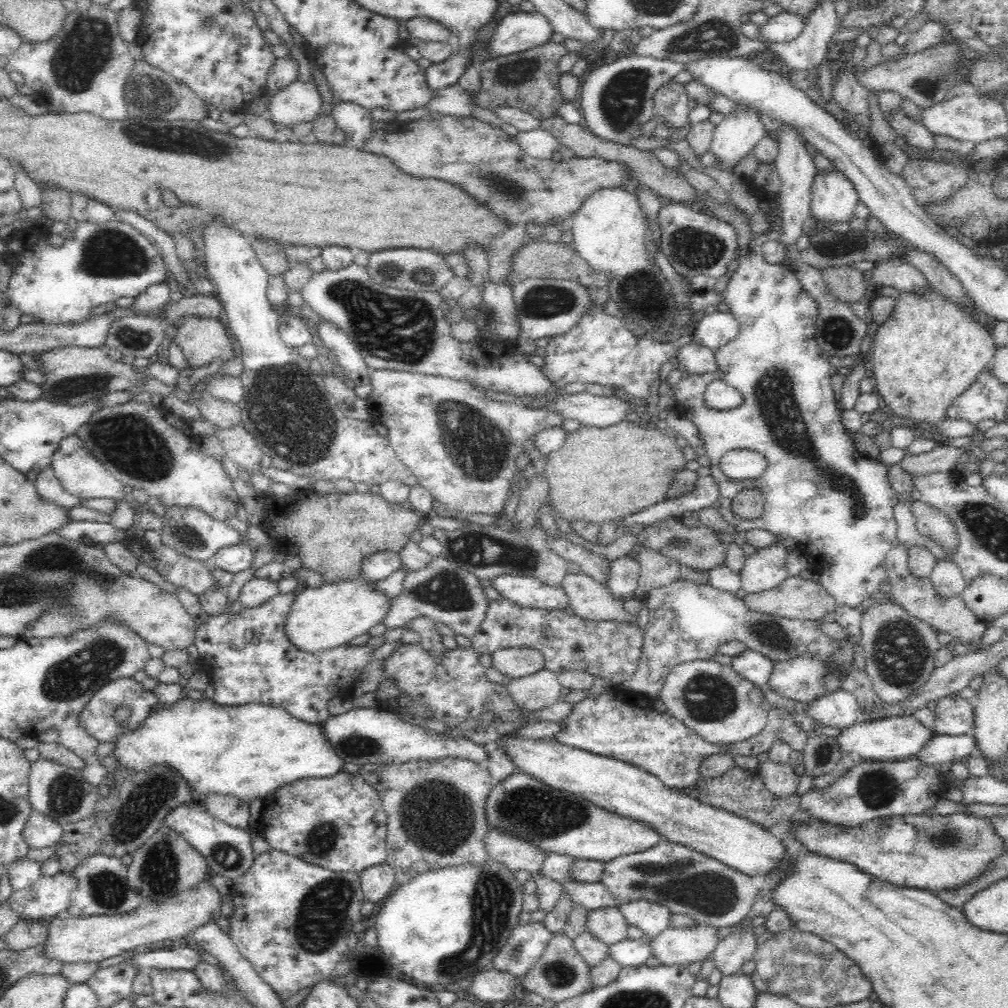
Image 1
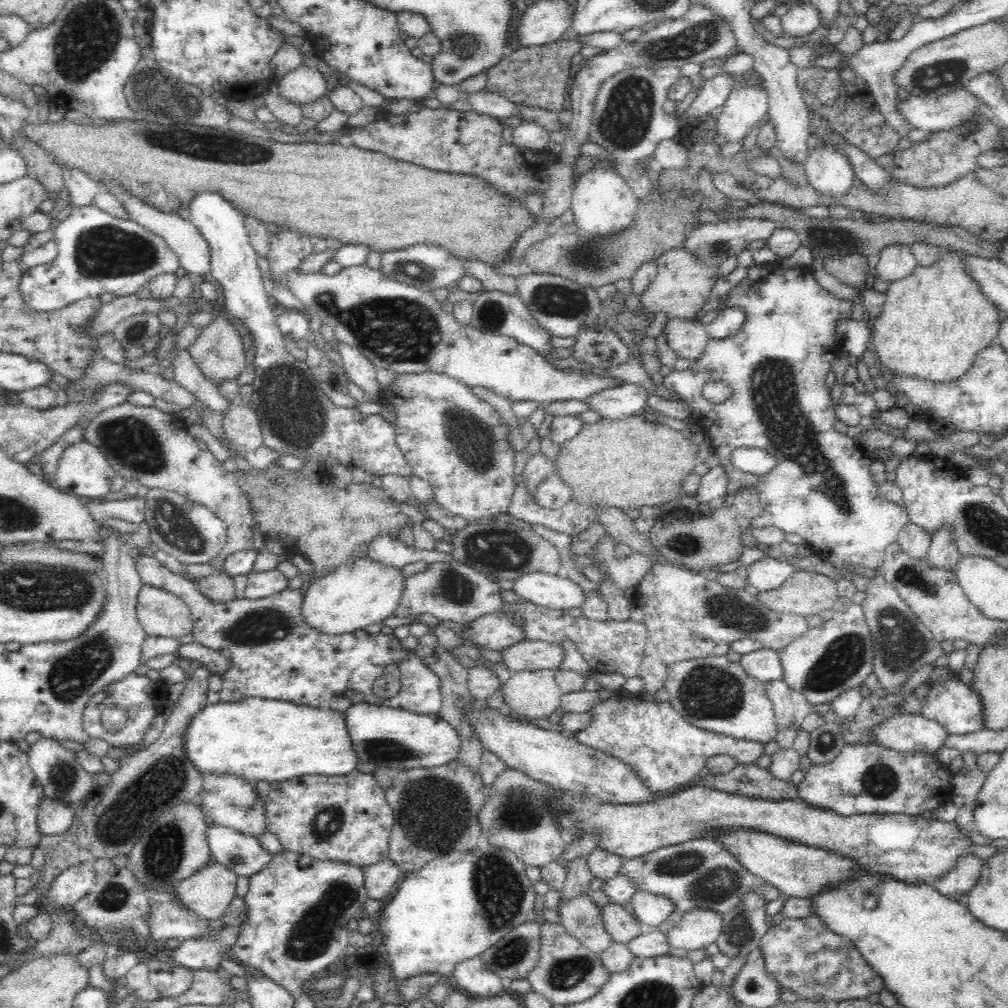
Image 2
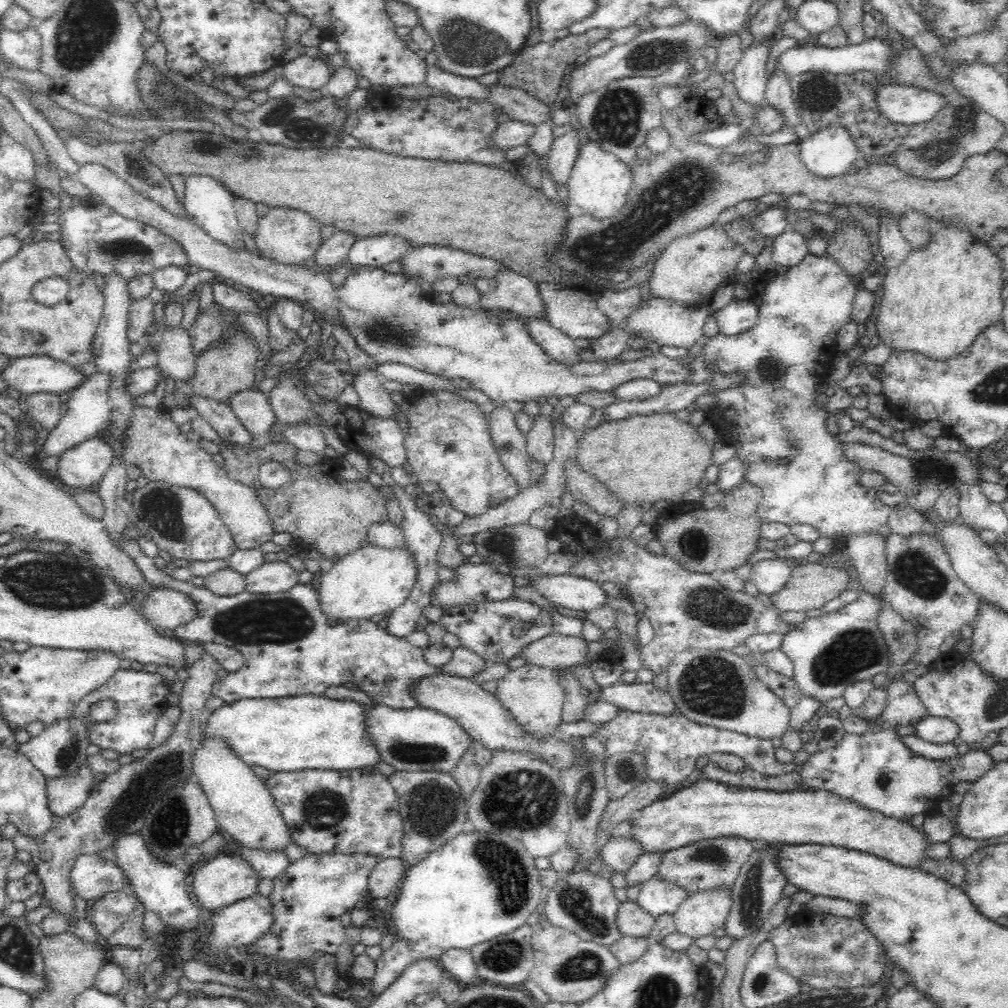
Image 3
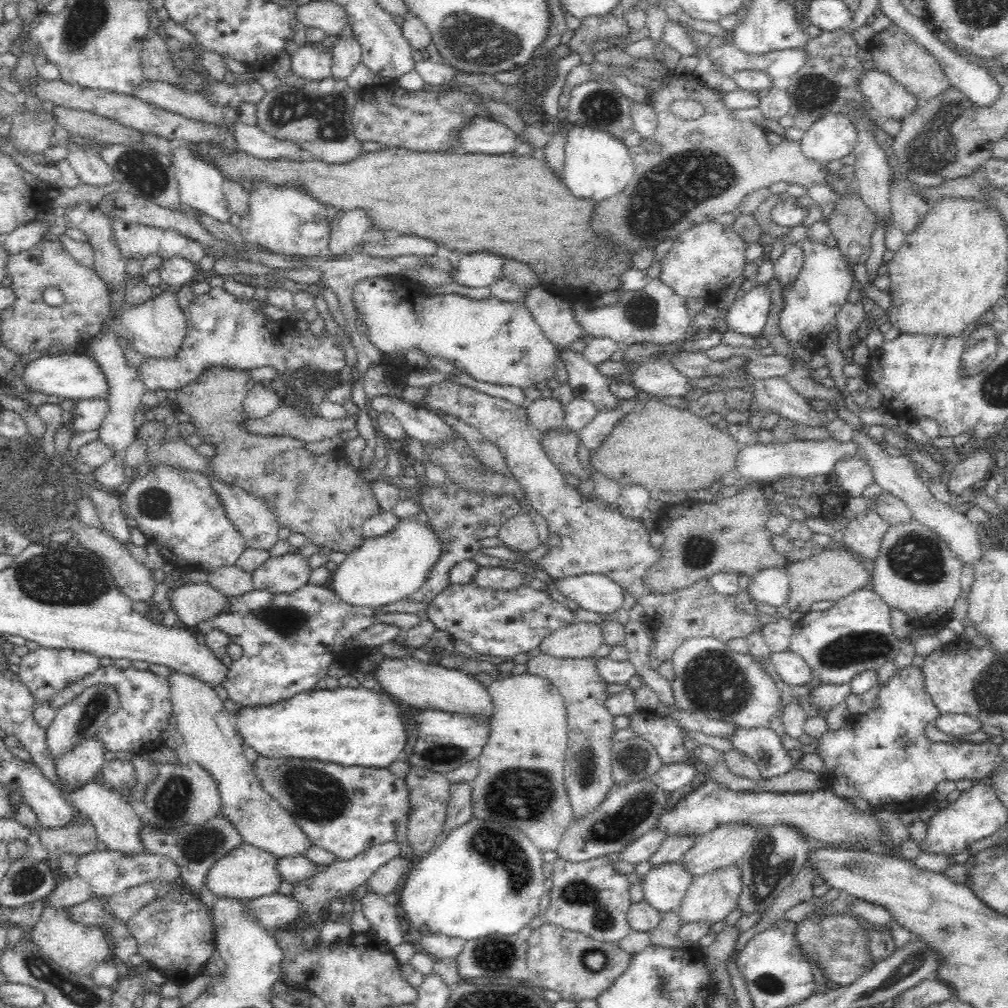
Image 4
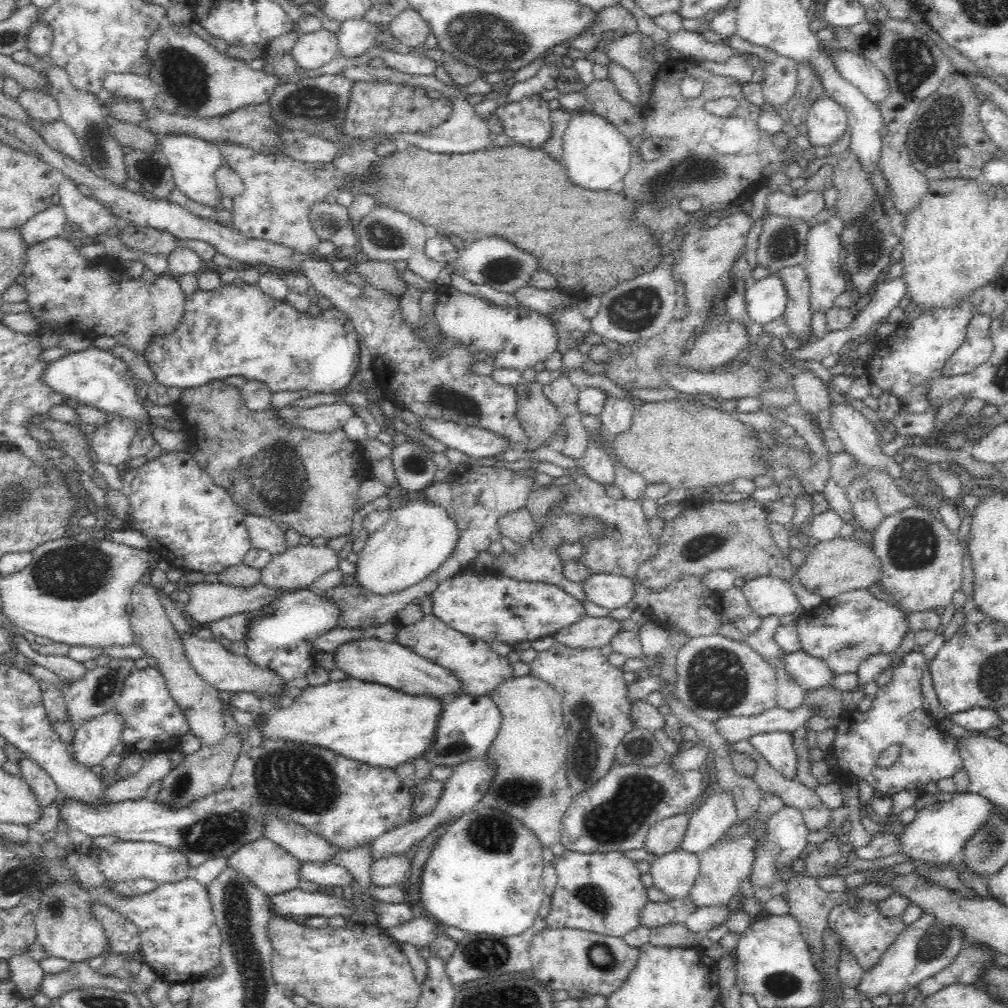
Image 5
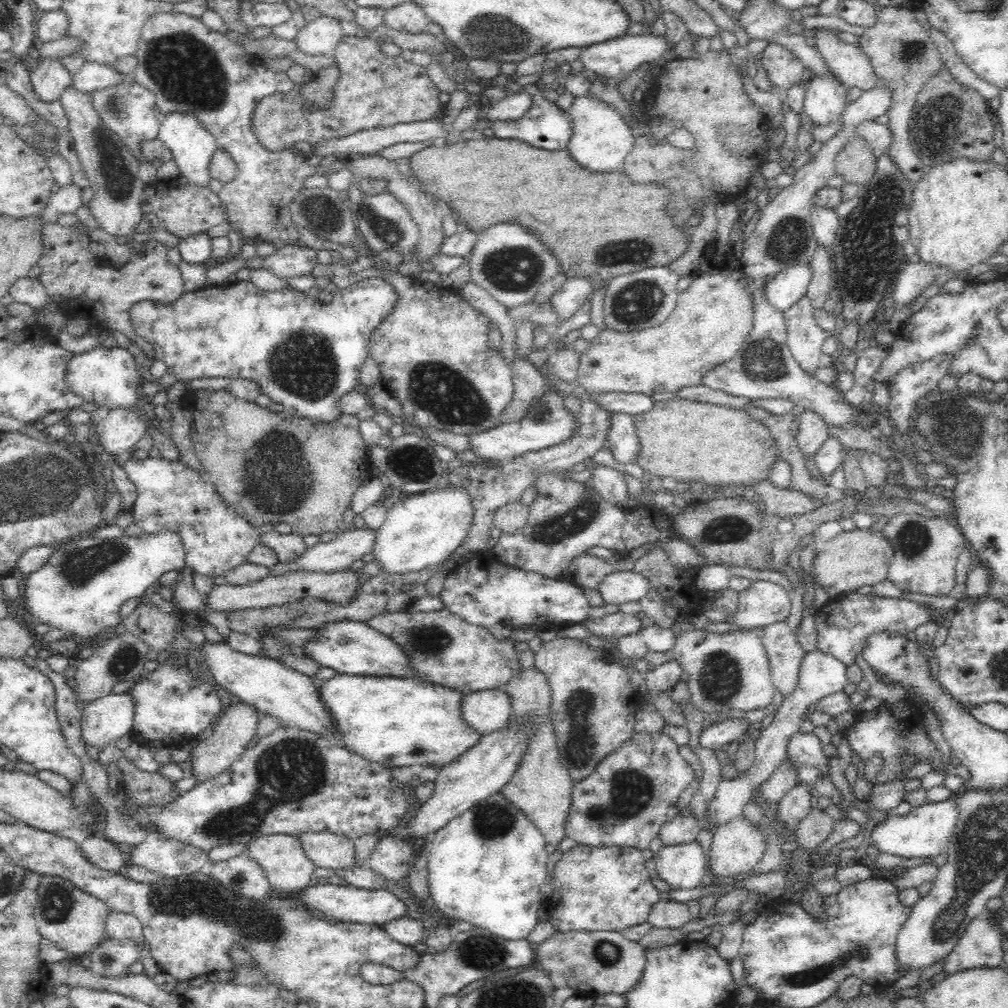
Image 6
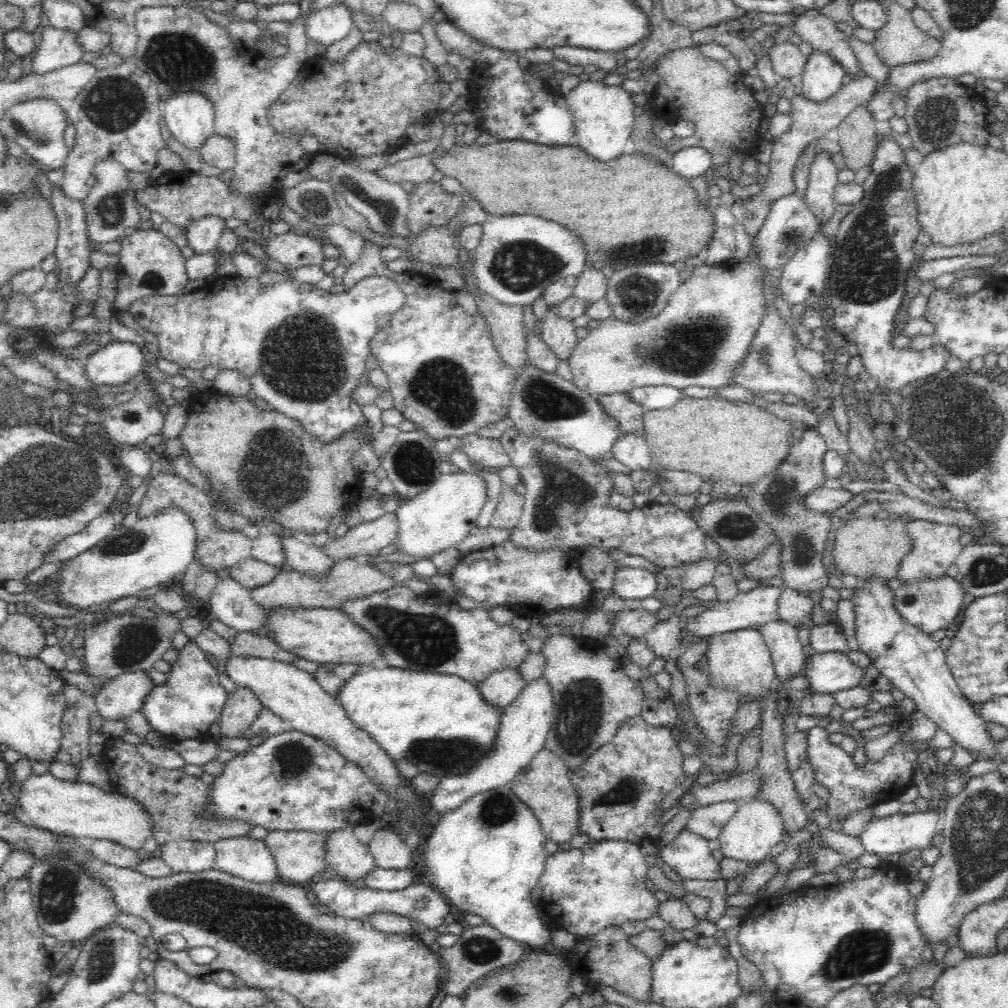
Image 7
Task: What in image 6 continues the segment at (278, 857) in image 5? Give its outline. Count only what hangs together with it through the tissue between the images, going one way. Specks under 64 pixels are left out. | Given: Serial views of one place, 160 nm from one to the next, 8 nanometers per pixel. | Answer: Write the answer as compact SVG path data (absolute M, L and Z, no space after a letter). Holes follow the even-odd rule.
M271 834L255 838L246 844L246 855L258 861L260 867L264 869L268 884L274 894L290 895L294 890L299 891L308 887L314 882L312 872L314 863L304 855L304 848L300 845L300 840L296 835Z

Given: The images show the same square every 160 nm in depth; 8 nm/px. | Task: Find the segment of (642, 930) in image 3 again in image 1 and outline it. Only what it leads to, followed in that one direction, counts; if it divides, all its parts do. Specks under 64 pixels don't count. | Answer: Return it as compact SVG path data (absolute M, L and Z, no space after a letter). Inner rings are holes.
M618 906L591 910L586 916L586 932L607 946L626 939L629 925Z

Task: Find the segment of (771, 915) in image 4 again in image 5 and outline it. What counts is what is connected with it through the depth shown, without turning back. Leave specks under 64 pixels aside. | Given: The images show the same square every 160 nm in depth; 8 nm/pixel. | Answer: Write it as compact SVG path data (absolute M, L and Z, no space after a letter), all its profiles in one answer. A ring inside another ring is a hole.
M832 835L819 846L818 850L810 852L803 858L805 870L802 875L816 879L829 876L839 867L840 856L842 856L842 852L838 839Z

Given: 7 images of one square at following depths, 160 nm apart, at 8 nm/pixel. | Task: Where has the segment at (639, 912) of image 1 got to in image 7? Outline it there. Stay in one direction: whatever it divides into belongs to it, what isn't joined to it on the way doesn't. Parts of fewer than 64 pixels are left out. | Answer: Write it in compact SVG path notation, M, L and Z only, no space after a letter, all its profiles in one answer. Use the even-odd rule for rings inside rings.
M682 829L666 846L657 847L655 853L684 880L718 880L720 864L712 858L704 837Z

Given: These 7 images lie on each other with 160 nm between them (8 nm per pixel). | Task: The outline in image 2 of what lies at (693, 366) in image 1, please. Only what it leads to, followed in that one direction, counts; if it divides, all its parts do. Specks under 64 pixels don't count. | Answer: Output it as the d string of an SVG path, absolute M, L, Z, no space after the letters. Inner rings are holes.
M668 319L665 331L670 348L689 362L697 361L706 350L708 334L705 324L696 319Z

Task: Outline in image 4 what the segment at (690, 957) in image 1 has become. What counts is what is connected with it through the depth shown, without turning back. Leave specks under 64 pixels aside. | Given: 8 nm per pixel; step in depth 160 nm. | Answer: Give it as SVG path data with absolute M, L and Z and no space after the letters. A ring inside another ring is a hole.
M738 865L721 868L692 879L692 884L688 887L682 902L680 902L678 917L682 924L700 924L700 922L710 922L711 924L724 921L737 906L740 896L742 881L740 880L741 869Z

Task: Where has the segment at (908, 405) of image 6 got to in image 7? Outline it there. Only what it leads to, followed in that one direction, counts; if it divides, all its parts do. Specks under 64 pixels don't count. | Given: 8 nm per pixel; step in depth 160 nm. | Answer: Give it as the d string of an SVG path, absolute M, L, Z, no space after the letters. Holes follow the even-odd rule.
M890 137L878 141L875 156L870 164L870 172L862 184L862 191L864 194L858 202L852 204L852 210L842 218L836 235L831 239L832 272L829 274L825 303L829 309L834 310L834 328L852 344L858 346L865 372L876 381L878 391L886 395L892 391L899 394L908 383L927 379L928 376L944 370L944 365L951 356L948 349L940 345L921 351L893 348L890 345L894 316L906 288L906 278L914 268L914 264L918 264L914 262L915 255L912 248L921 230L919 220L916 219L918 210L914 200L913 170L904 162L904 150Z

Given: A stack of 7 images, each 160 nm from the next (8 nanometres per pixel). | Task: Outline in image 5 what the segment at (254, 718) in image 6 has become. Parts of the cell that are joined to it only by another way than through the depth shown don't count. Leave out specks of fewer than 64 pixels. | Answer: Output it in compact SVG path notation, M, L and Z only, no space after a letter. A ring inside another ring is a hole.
M228 736L213 747L202 747L197 752L185 755L184 760L161 778L160 790L152 796L154 801L172 808L188 807L195 800L204 798L212 793L220 792L230 780L234 763L239 756L240 737Z

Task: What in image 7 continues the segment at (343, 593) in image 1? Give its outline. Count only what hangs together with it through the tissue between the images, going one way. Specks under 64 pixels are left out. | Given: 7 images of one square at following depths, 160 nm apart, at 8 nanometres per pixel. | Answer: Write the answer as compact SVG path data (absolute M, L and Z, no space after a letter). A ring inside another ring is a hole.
M456 472L456 474L442 474L436 482L432 482L422 492L412 499L400 500L396 514L398 520L398 535L391 546L396 547L396 552L407 554L415 560L432 558L436 554L448 549L455 548L458 541L464 540L472 530L477 527L480 512L487 501L487 486L478 474L472 472Z

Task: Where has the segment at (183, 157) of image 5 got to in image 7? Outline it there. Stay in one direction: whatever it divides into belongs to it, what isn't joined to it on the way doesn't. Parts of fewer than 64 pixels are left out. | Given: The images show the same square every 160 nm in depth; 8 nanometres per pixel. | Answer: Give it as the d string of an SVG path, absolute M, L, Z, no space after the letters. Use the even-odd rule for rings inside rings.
M182 91L172 95L170 100L161 104L162 118L164 119L171 136L190 150L199 152L201 146L215 134L215 111L212 102L200 91Z

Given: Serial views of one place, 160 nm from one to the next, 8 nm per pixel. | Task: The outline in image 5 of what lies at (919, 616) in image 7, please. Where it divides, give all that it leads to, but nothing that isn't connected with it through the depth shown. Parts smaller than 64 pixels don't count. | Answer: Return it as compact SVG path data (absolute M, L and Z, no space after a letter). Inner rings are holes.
M856 589L836 595L828 600L824 599L819 606L813 609L800 610L794 623L796 633L798 633L800 650L814 658L822 659L830 671L835 675L841 675L856 673L859 664L867 656L894 653L908 630L908 620L904 619L905 614L908 615L907 612L902 613L900 609L893 608L890 604L878 600L869 589Z

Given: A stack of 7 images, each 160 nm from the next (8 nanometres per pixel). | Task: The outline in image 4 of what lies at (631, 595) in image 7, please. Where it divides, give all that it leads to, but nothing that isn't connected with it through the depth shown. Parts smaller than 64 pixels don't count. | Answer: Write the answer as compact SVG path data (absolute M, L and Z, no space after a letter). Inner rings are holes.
M583 574L563 577L554 581L556 590L567 601L576 603L578 607L598 614L610 615L622 606L627 594L611 578L602 574Z

